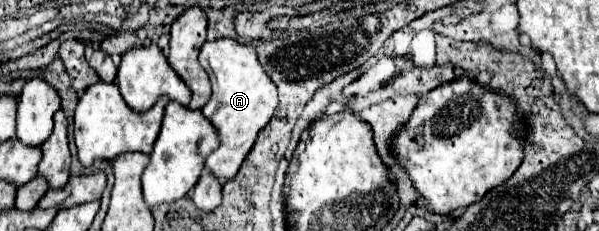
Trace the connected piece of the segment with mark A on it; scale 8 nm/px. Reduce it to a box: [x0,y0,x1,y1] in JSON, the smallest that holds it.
[199,37,277,183]

